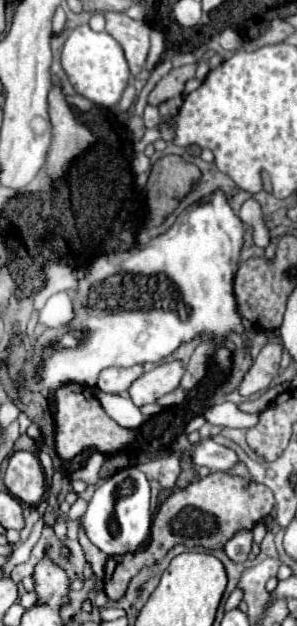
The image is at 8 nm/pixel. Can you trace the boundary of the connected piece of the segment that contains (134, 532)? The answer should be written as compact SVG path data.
M138 467L120 469L116 475L106 479L88 503L88 511L82 517L88 539L106 555L124 555L136 551L150 533L150 485L146 475Z

